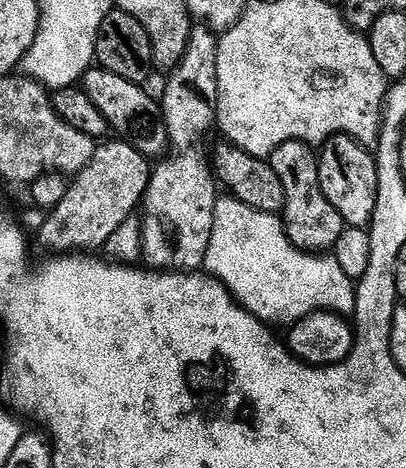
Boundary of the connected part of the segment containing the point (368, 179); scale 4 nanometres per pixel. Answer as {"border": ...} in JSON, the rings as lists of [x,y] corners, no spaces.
{"border":[[[340,133],[321,146],[318,153],[318,170],[320,187],[328,203],[332,203],[336,211],[340,211],[347,226],[367,228],[376,211],[378,194],[378,163],[375,154],[356,139]]]}

